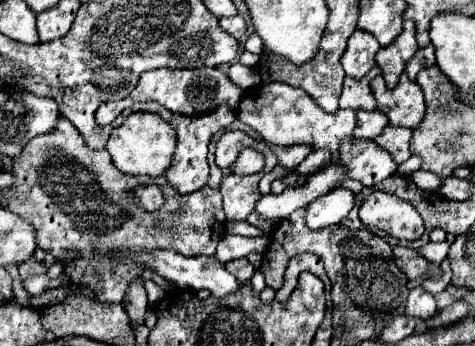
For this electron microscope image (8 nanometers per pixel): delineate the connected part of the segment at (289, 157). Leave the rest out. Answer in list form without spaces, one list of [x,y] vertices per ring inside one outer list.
[[[270,145],[271,151],[277,155],[279,165],[293,171],[311,151],[307,151],[307,147],[281,147]]]

